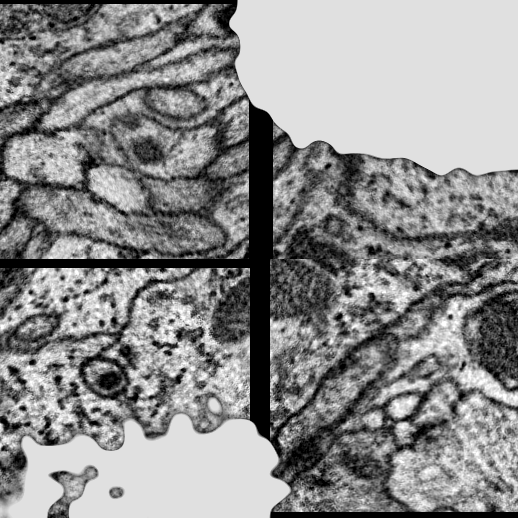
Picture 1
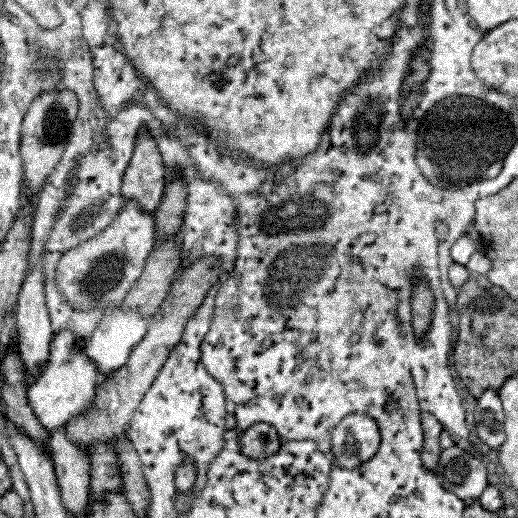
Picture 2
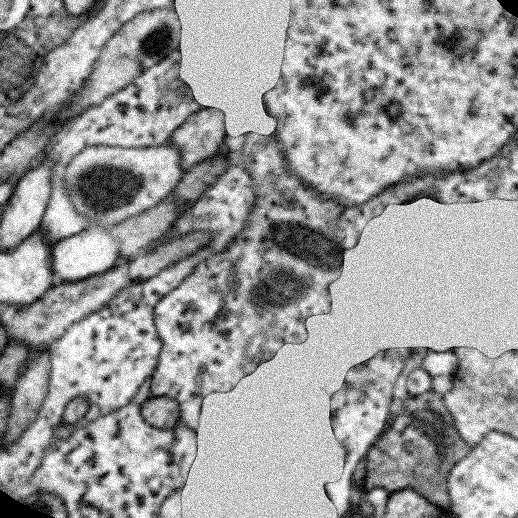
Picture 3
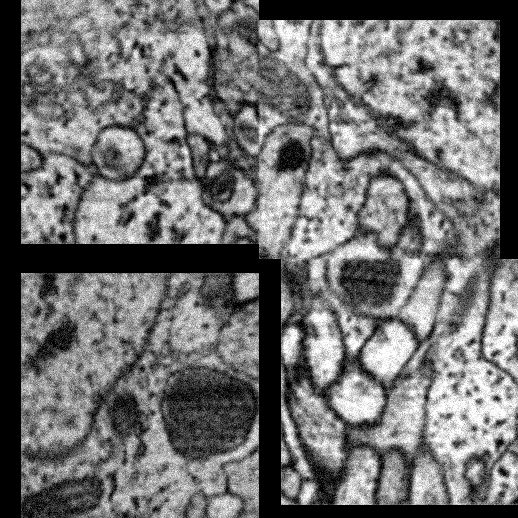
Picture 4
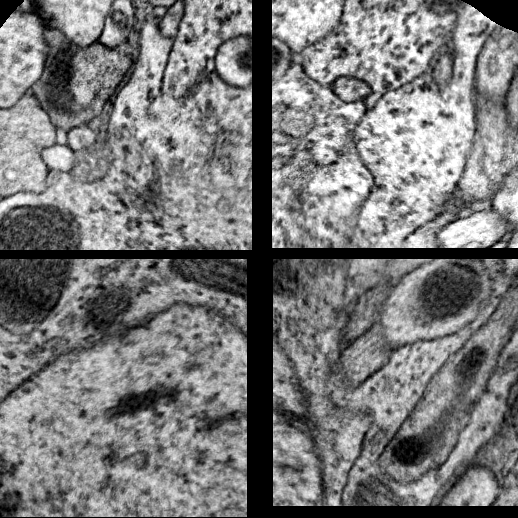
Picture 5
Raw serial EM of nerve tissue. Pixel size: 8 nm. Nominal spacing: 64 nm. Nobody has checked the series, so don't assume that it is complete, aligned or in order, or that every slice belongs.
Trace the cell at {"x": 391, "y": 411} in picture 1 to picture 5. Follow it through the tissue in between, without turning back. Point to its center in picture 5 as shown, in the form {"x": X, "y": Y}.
{"x": 59, "y": 156}

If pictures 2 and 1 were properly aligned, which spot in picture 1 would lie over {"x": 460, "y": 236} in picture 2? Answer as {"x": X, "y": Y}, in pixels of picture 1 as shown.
{"x": 424, "y": 398}

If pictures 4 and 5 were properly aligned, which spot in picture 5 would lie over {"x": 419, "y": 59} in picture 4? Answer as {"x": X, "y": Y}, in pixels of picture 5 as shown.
{"x": 200, "y": 464}

